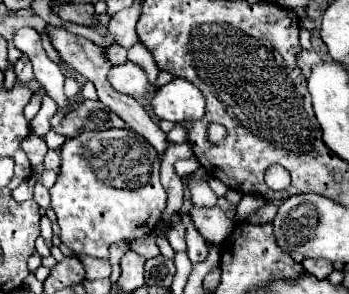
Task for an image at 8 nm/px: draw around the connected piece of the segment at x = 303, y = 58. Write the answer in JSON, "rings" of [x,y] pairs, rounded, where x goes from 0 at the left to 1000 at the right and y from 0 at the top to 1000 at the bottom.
{"rings":[[[860,170],[854,177],[854,224],[860,224],[860,238],[865,238],[865,252],[883,265],[883,252],[888,252],[888,218],[900,218],[900,211],[917,211],[920,197],[914,194],[900,170]]]}

